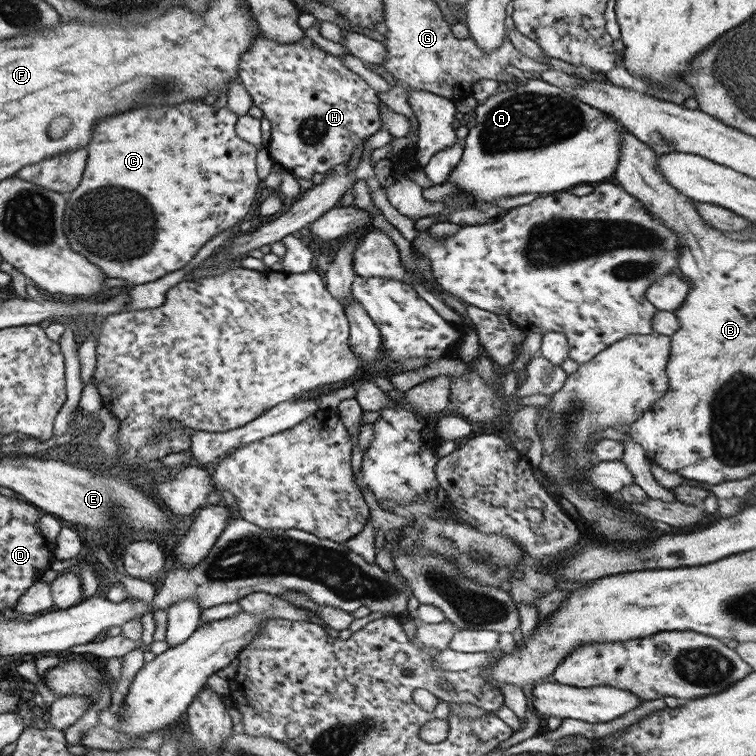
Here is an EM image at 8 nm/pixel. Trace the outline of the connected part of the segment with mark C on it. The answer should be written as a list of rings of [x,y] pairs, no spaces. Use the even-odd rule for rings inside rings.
[[[187,100],[187,102],[175,104],[173,108],[163,108],[163,110],[141,108],[141,110],[123,112],[119,116],[109,116],[109,118],[99,120],[99,124],[93,126],[93,136],[87,144],[87,166],[83,170],[81,182],[76,184],[77,188],[65,195],[67,202],[62,216],[62,228],[71,250],[99,268],[105,277],[121,278],[123,282],[131,286],[139,285],[153,282],[168,272],[183,268],[212,236],[225,229],[229,230],[237,221],[242,221],[243,216],[249,212],[255,200],[255,192],[257,192],[259,179],[255,175],[255,153],[258,149],[235,135],[237,117],[237,114],[231,112],[227,106],[218,108],[213,104],[206,105],[203,100]]]

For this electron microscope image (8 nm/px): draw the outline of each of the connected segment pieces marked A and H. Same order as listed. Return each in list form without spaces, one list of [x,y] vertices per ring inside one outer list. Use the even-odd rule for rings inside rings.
[[[527,76],[524,84],[516,83],[508,90],[495,92],[483,102],[477,103],[472,117],[475,124],[468,130],[469,133],[462,142],[463,152],[459,162],[445,180],[455,183],[455,187],[459,187],[461,192],[466,192],[472,198],[488,202],[501,196],[529,192],[548,195],[577,185],[603,183],[603,180],[614,176],[624,127],[600,110],[573,99],[571,93],[562,87]]]
[[[259,34],[237,61],[236,74],[251,104],[269,121],[271,134],[265,147],[270,160],[293,177],[309,180],[313,174],[346,163],[355,146],[363,144],[381,128],[376,91],[357,73],[349,71],[339,57],[325,53],[305,36],[293,43],[277,43]]]

